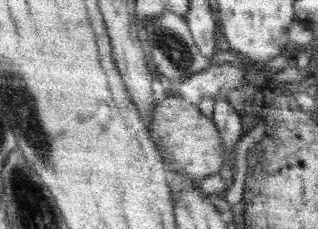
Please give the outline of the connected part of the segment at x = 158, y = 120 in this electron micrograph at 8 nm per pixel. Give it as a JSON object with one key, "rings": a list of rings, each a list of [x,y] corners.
{"rings":[[[167,95],[163,101],[157,101],[155,109],[151,109],[151,123],[147,123],[147,133],[157,147],[165,171],[173,175],[181,175],[187,179],[205,179],[207,175],[217,173],[223,167],[225,151],[221,147],[221,137],[213,119],[205,117],[201,111],[195,109],[197,105],[185,103],[177,95]]]}

